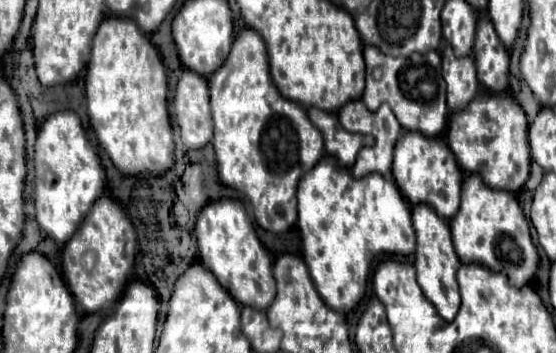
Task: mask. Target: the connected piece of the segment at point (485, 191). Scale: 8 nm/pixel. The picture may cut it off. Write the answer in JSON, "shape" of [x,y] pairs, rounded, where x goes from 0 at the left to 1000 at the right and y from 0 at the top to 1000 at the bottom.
{"shape":[[[844,490],[829,535],[829,581],[822,609],[808,626],[818,711],[833,745],[865,745],[887,768],[908,773],[926,813],[955,802],[969,722],[955,688],[951,632],[941,592],[919,541],[883,535],[862,490]]]}

